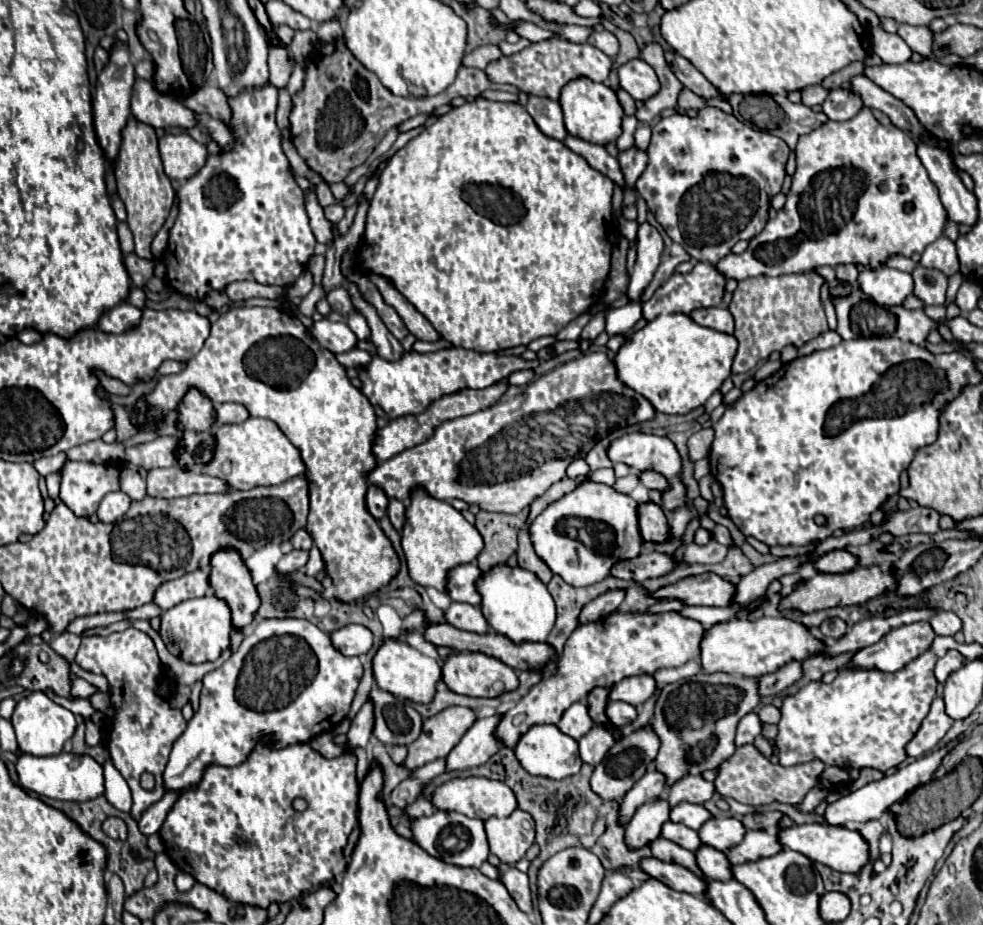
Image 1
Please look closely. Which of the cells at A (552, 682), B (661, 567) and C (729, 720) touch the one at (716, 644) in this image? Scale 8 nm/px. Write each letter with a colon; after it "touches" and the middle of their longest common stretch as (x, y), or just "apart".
A: touches (699, 645)
B: apart
C: touches (729, 673)

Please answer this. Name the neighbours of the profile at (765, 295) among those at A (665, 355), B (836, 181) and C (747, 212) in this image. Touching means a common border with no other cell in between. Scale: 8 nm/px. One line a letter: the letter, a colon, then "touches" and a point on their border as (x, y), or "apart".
A: touches (736, 352)
B: touches (775, 276)
C: apart

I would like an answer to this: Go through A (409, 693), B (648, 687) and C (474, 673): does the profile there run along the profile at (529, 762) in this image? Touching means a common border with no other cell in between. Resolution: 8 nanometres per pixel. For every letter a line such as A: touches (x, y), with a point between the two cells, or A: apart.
A: apart
B: apart
C: apart

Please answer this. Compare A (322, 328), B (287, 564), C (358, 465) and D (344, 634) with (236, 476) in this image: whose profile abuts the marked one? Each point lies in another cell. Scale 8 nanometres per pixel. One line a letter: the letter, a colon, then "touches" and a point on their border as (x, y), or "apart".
A: apart
B: apart
C: touches (287, 438)
D: apart

